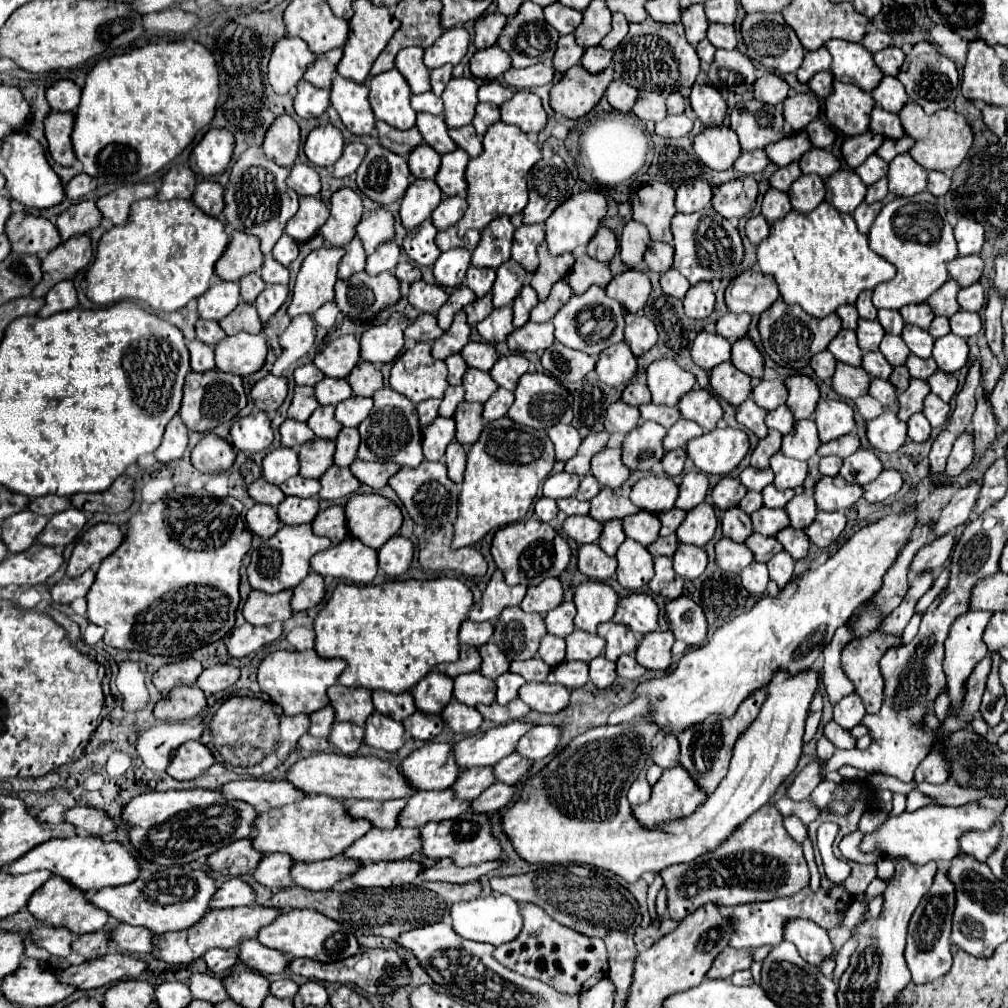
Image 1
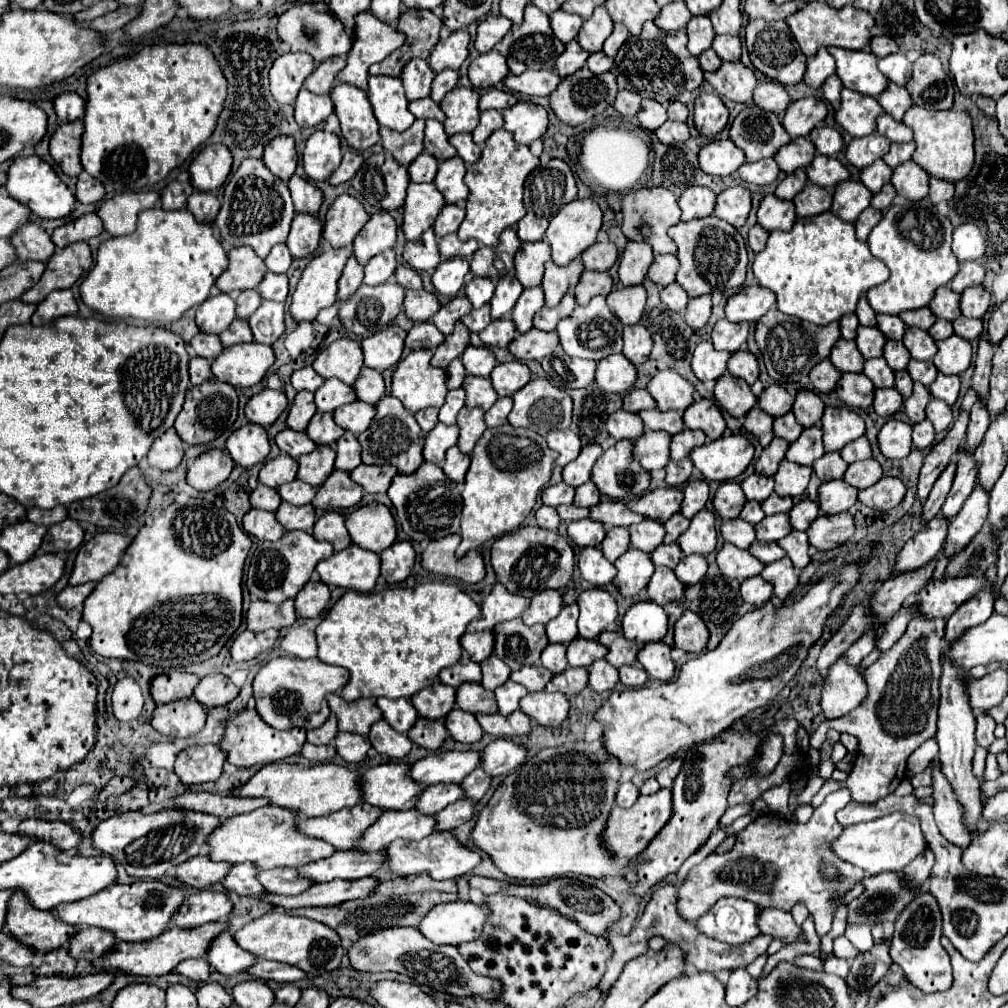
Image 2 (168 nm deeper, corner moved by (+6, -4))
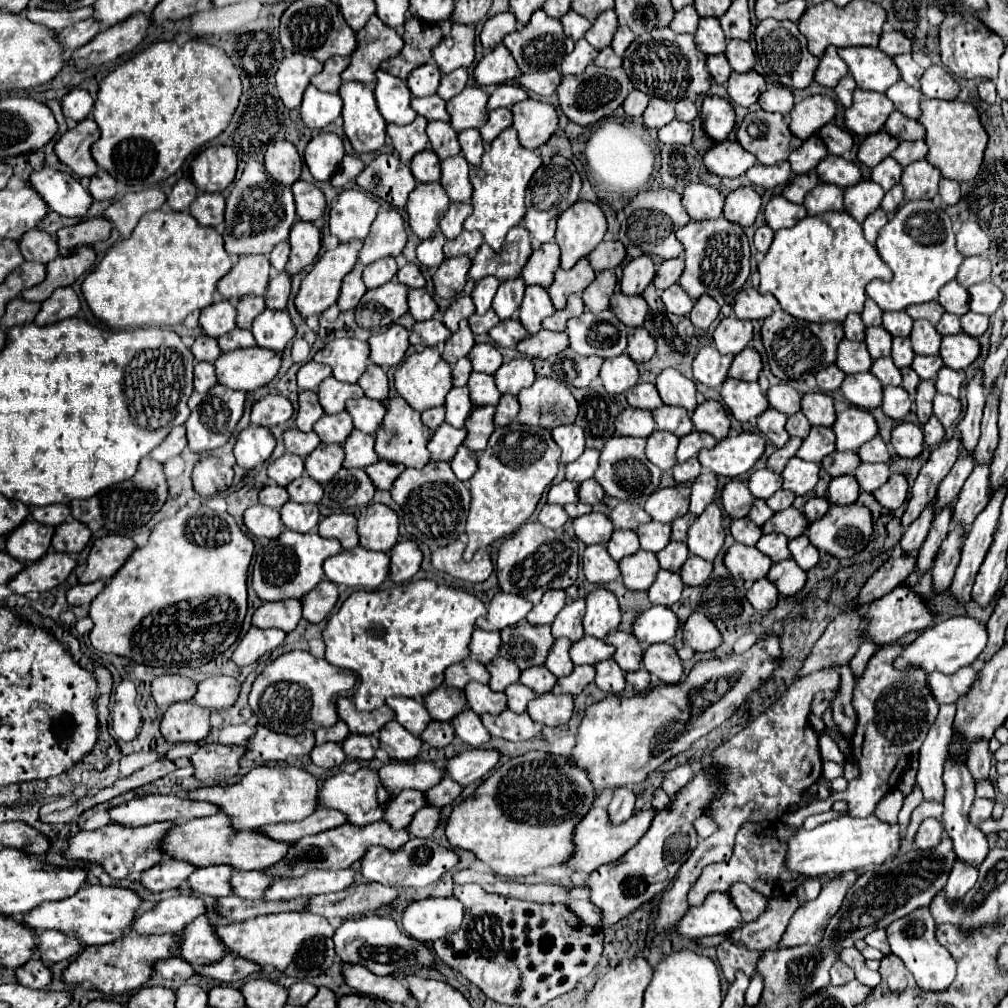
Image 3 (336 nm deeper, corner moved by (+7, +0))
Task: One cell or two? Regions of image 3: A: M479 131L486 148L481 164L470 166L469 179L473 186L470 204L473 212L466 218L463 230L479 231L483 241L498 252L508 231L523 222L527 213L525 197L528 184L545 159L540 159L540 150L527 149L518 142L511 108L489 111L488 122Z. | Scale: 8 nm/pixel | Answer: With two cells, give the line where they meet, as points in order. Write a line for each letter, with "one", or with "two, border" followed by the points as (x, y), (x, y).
A: two, border (512, 126), (508, 126), (486, 147)

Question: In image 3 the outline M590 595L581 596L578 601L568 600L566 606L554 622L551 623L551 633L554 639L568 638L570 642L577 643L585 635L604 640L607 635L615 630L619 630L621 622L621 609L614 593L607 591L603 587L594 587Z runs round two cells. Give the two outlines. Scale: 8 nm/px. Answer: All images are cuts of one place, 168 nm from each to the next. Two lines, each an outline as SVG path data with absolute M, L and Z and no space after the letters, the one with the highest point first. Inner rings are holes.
M594 587L590 595L584 595L586 612L583 629L585 635L604 640L607 635L619 630L621 609L614 593L603 587Z
M581 596L578 601L568 600L566 606L554 622L551 623L551 633L554 639L568 638L570 642L577 643L584 637L583 620L586 612L585 598Z

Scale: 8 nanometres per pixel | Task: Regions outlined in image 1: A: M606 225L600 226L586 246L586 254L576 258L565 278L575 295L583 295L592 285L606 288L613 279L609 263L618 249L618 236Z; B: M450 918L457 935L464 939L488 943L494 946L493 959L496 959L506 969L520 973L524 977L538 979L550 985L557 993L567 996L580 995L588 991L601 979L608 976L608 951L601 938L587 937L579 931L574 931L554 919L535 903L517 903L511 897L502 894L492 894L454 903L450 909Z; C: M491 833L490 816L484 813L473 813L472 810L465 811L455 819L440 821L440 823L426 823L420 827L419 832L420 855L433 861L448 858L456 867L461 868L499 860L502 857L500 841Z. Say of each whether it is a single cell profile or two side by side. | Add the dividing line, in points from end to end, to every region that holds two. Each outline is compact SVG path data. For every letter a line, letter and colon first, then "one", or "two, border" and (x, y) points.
A: two, border (586, 254), (597, 260), (608, 264)
B: two, border (520, 904), (519, 910), (522, 917), (522, 925), (519, 933), (511, 940), (494, 947)
C: one

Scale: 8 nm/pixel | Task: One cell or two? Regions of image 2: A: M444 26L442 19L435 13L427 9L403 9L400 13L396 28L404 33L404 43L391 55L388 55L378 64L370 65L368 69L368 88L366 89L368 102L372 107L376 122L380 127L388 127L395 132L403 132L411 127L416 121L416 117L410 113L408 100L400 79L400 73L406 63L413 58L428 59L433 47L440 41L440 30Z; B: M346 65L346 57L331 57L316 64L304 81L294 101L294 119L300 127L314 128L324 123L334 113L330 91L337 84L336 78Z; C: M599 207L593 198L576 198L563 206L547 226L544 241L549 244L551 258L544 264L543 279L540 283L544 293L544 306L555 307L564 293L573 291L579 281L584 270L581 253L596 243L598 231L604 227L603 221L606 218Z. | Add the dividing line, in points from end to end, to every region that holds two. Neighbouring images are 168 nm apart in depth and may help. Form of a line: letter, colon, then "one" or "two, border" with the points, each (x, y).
A: two, border (370, 76), (390, 75), (399, 77)
B: two, border (303, 88), (316, 94), (329, 94)
C: two, border (579, 258), (575, 257), (564, 265), (556, 264), (550, 260)

